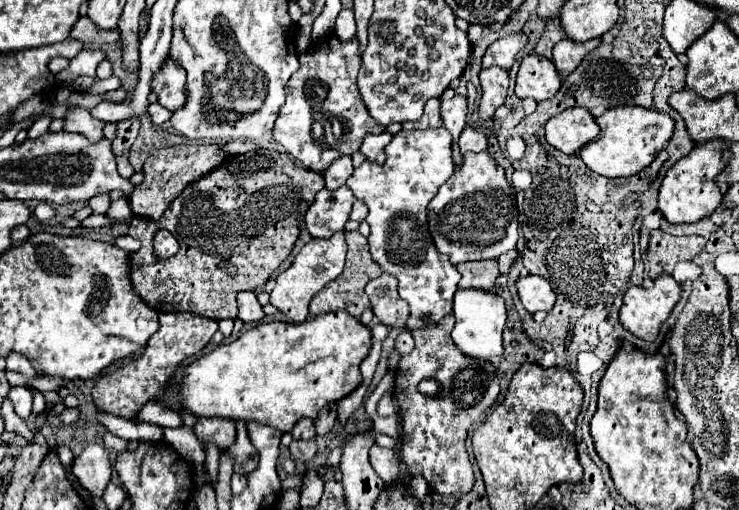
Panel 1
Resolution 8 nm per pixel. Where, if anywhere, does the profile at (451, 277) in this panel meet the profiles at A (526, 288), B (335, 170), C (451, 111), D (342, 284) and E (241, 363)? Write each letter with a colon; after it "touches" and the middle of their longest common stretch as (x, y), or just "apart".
A: apart
B: touches (349, 176)
C: touches (451, 144)
D: touches (372, 257)
E: apart

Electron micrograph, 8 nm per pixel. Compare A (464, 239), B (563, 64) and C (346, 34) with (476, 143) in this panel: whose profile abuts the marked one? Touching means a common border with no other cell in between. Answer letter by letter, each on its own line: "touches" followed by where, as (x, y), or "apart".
A: touches (474, 152)
B: apart
C: apart

